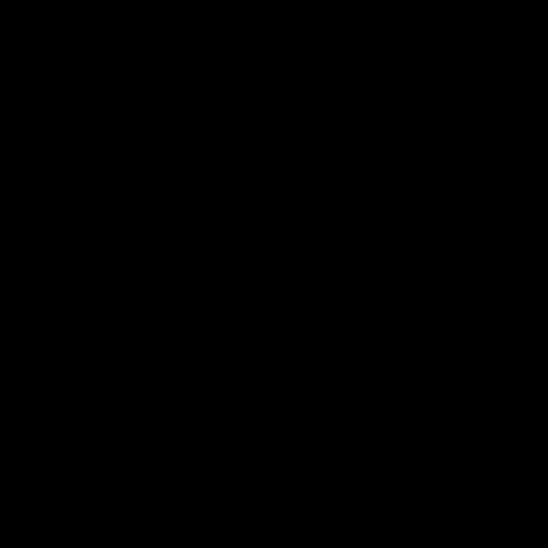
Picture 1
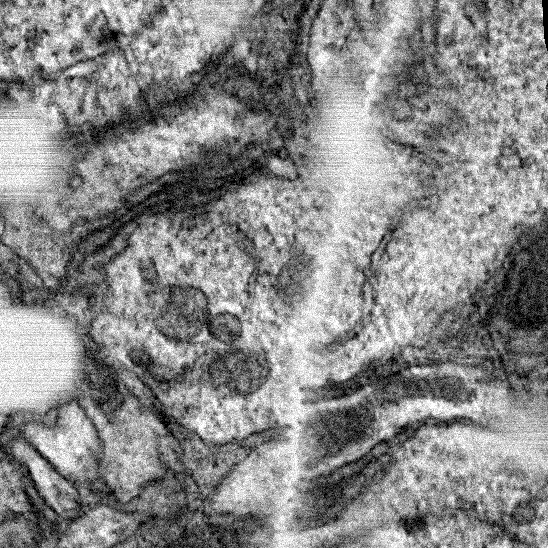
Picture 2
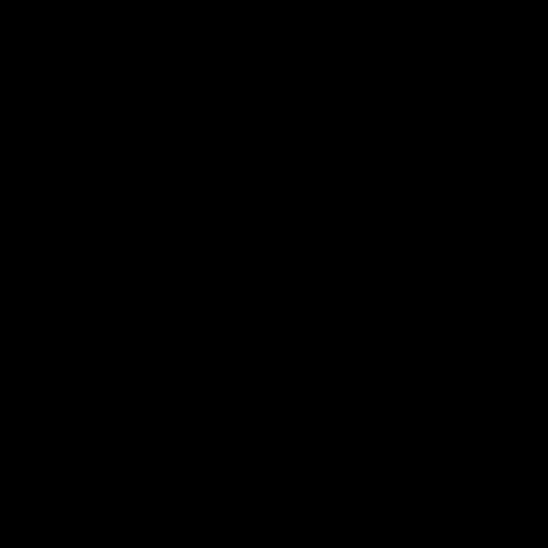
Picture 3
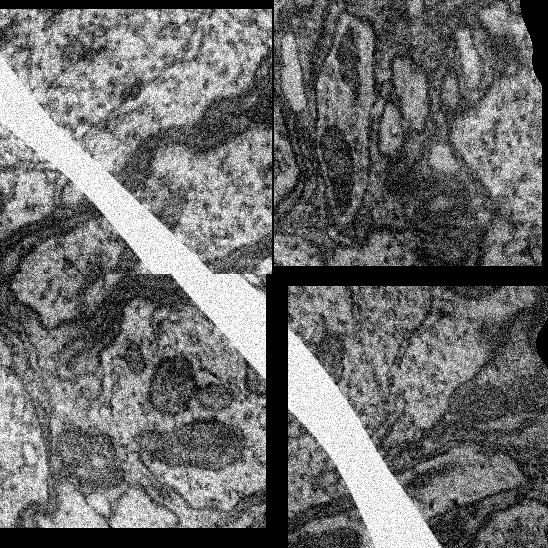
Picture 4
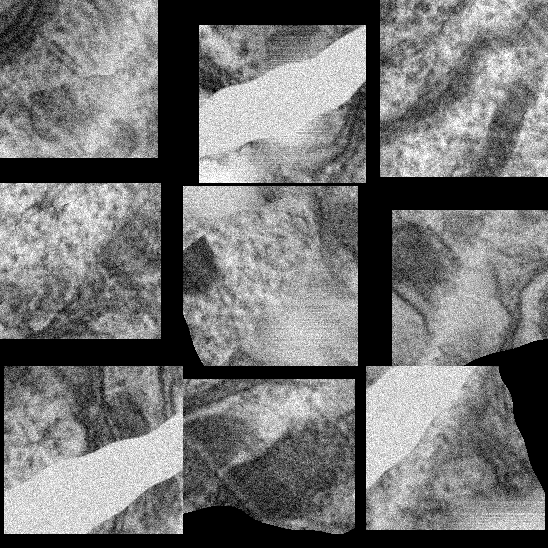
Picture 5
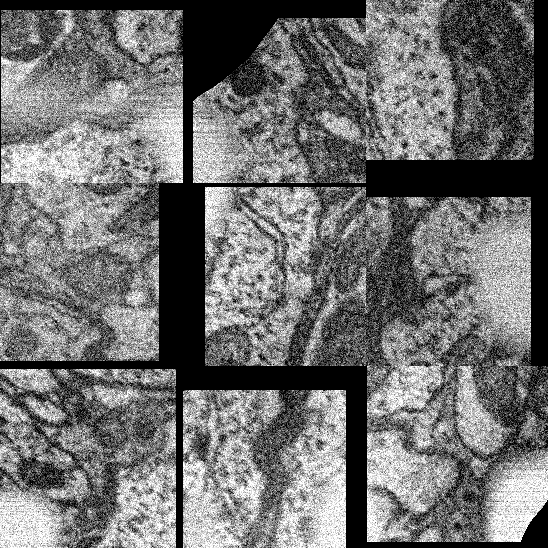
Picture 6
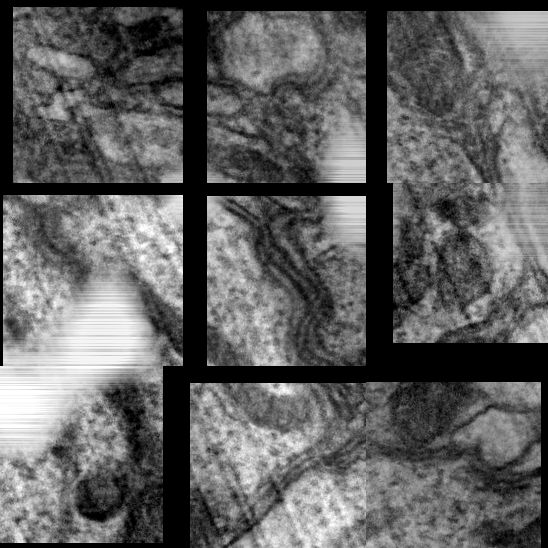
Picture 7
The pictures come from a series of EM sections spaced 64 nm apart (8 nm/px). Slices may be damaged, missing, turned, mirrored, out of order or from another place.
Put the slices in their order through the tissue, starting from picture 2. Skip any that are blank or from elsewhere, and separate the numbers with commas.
2, 6, 4, 5, 7

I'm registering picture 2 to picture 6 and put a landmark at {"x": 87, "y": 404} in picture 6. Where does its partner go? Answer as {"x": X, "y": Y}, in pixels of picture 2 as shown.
{"x": 420, "y": 71}

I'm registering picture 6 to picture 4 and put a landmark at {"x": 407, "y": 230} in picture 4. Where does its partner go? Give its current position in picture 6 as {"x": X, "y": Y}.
{"x": 146, "y": 465}

